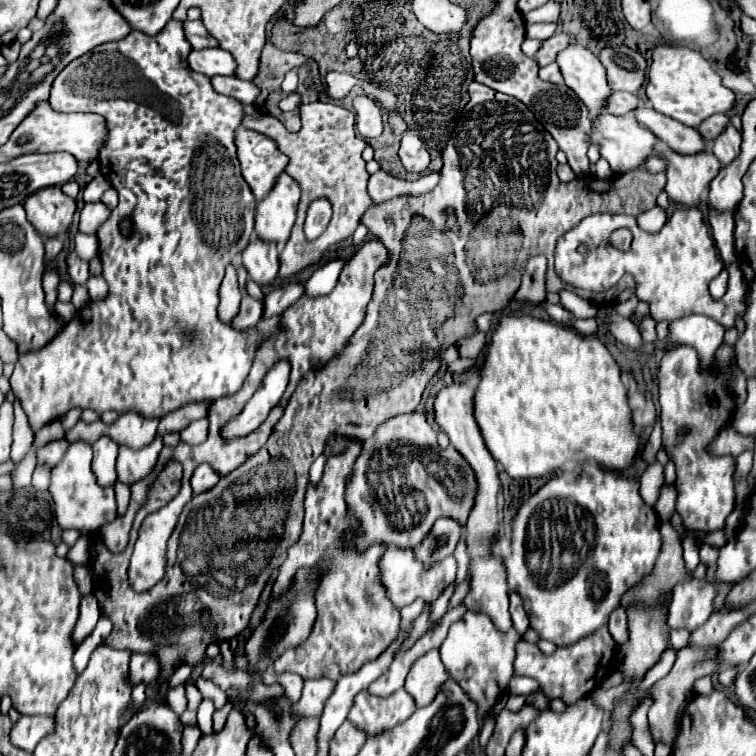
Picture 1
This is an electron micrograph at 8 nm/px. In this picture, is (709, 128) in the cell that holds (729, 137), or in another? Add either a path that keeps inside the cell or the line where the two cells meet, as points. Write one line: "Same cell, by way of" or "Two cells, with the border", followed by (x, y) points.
Two cells, with the border (710, 146), (712, 142), (718, 137), (718, 134), (721, 131), (723, 131), (723, 129), (730, 123)

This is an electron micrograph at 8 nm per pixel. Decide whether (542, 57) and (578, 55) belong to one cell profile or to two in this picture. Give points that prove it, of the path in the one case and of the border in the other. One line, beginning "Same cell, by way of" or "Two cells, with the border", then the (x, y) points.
Two cells, with the border (556, 62), (557, 55), (563, 49), (566, 49), (572, 42), (574, 42)

